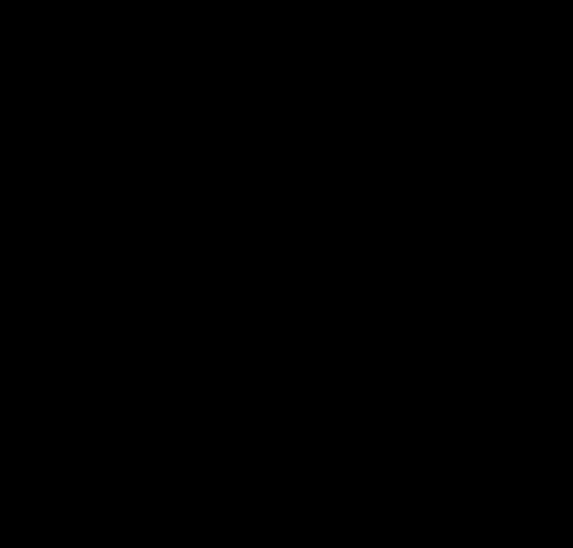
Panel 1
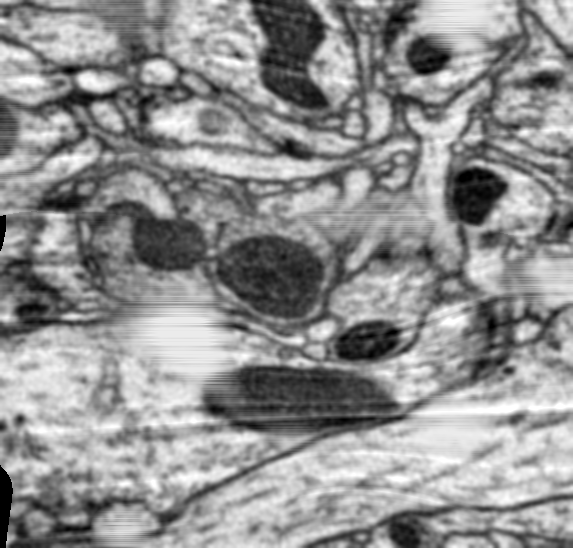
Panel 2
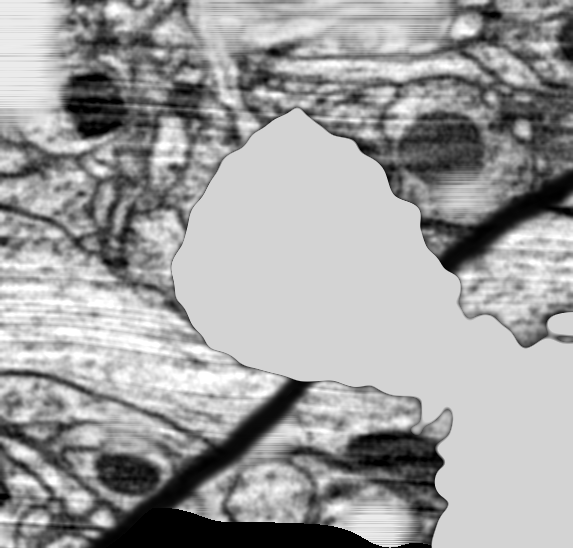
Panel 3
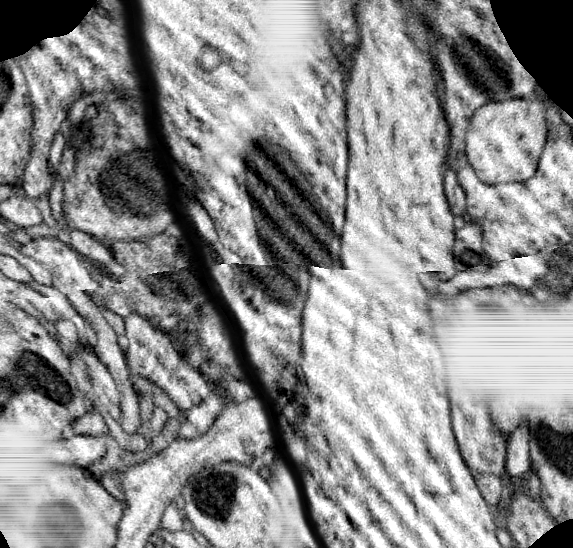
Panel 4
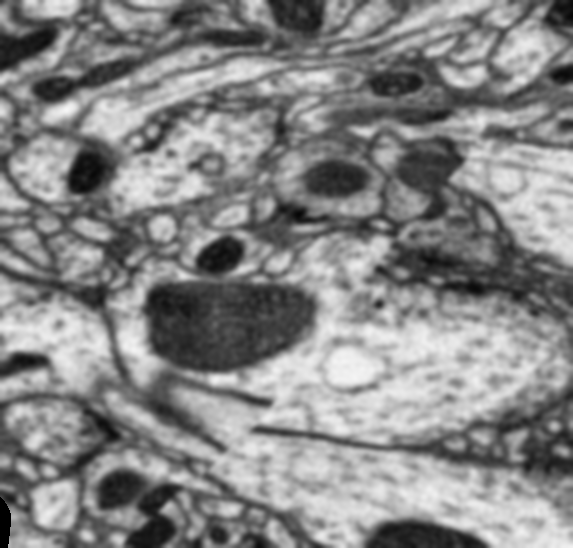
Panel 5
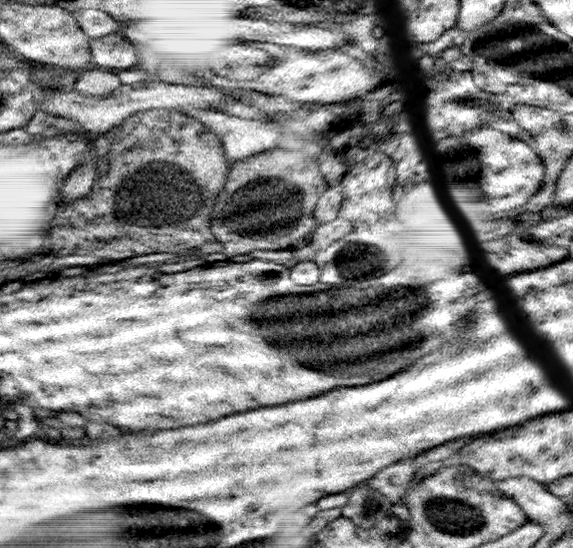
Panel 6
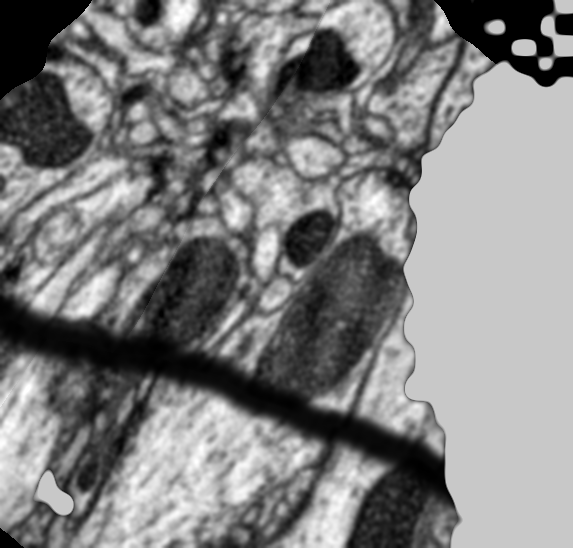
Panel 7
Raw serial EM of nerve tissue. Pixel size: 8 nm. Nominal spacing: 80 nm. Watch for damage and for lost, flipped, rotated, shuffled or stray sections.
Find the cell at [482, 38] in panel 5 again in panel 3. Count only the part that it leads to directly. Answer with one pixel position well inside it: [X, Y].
[468, 25]

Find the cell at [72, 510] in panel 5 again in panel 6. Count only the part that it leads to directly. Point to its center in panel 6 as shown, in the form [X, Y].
[542, 508]

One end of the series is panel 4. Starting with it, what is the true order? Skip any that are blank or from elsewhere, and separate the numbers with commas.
4, 2, 3, 7, 6, 5

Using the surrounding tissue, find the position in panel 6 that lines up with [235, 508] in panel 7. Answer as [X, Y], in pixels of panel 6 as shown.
[45, 403]

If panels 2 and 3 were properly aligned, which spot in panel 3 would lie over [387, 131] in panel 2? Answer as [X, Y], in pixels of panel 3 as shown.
[189, 23]

